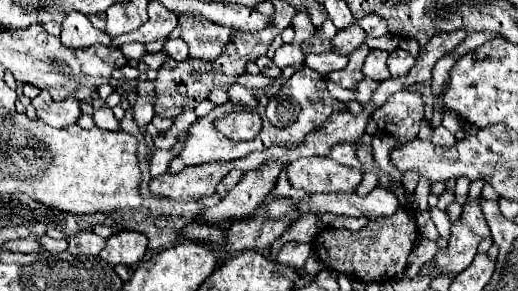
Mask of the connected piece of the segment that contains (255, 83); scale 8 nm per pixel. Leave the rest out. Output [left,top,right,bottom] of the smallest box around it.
[236,73,274,89]

